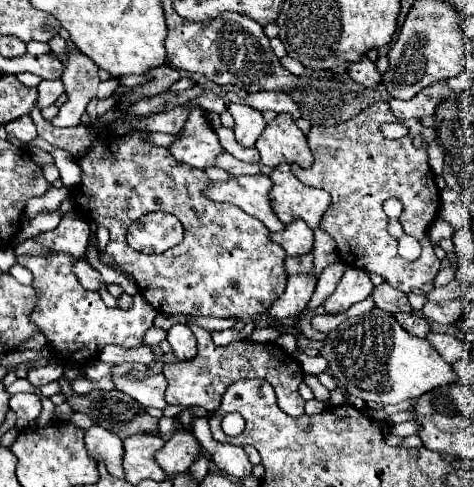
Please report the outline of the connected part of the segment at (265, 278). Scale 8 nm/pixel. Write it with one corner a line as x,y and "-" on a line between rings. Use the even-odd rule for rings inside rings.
142,132
112,140
106,140
110,136
98,138
94,148
78,160
84,176
72,198
80,214
84,210
88,218
110,230
110,242
102,262
108,266
116,262
130,272
140,294
156,312
238,320
266,314
286,288
286,252
282,246
270,242
266,226
238,206
206,200
202,188
206,188
210,180
204,172
174,160
166,148
144,142
-
158,210
170,212
182,220
186,234
182,244
164,254
150,256
132,250
126,242
126,233
134,222
134,214

